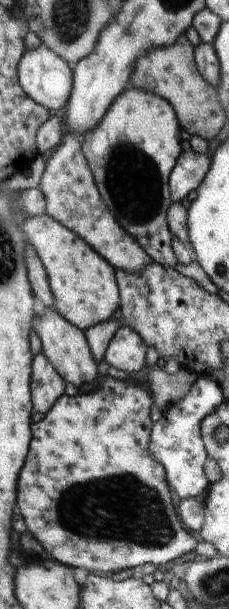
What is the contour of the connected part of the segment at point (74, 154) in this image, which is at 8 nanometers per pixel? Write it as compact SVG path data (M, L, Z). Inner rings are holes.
M67 132L62 138L60 146L56 147L55 152L46 163L43 176L41 176L37 187L45 196L46 214L87 242L97 254L107 260L112 268L125 270L125 272L139 272L147 264L151 264L152 259L117 224L113 214L107 210L83 155L81 142L81 134Z

